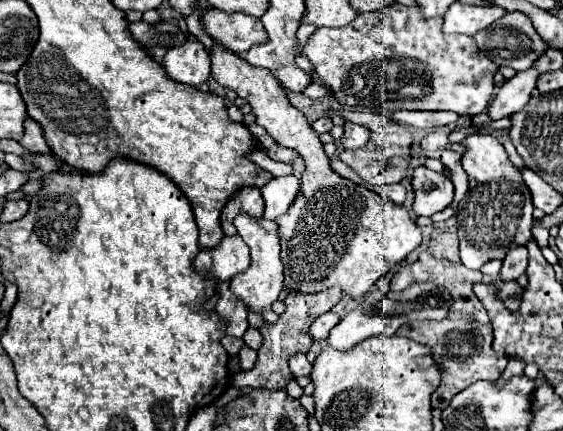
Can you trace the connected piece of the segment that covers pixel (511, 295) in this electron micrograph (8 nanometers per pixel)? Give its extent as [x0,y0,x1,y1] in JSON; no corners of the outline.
[495,278,523,310]

